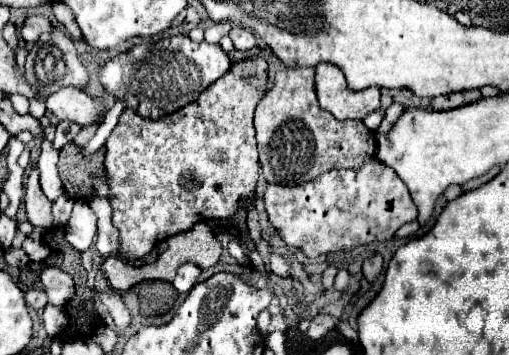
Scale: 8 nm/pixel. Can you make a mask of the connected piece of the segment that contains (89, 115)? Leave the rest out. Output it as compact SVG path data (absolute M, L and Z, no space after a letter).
M77 88L53 92L53 96L45 98L45 106L57 120L73 120L81 126L93 124L101 112L101 100Z

